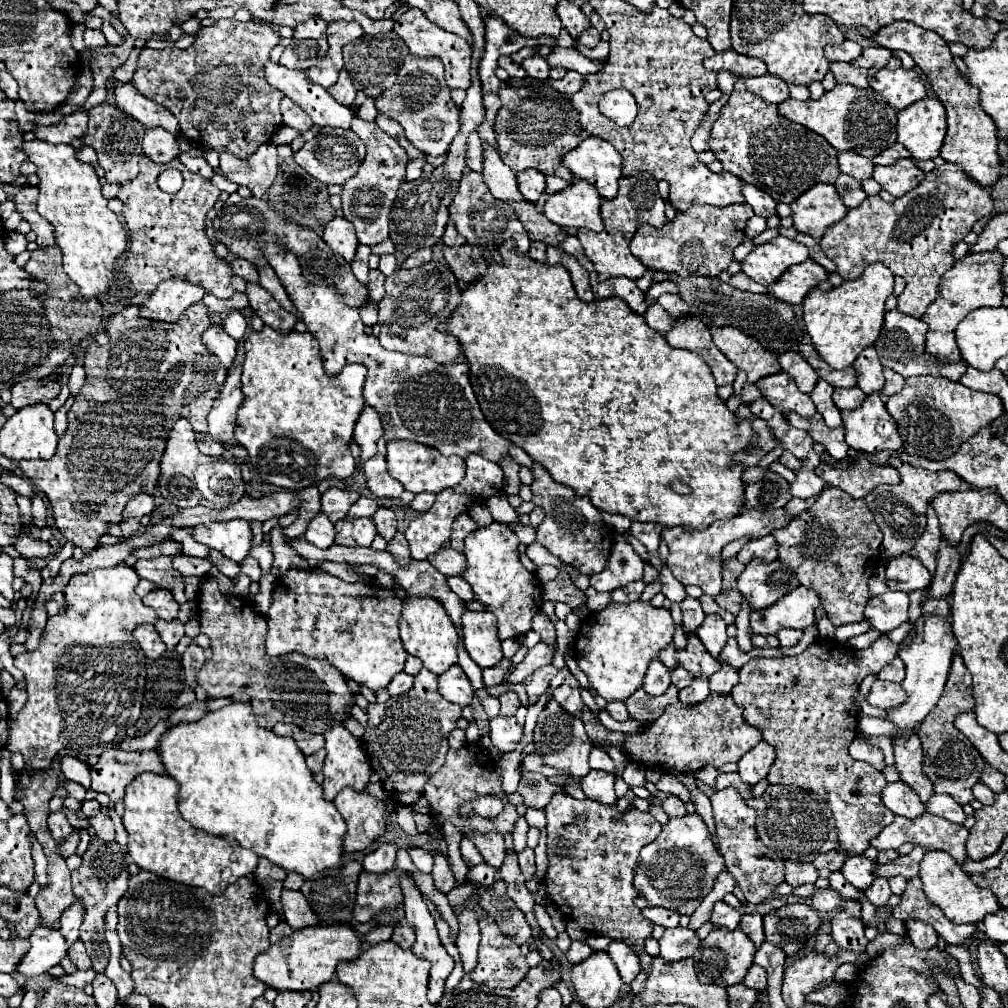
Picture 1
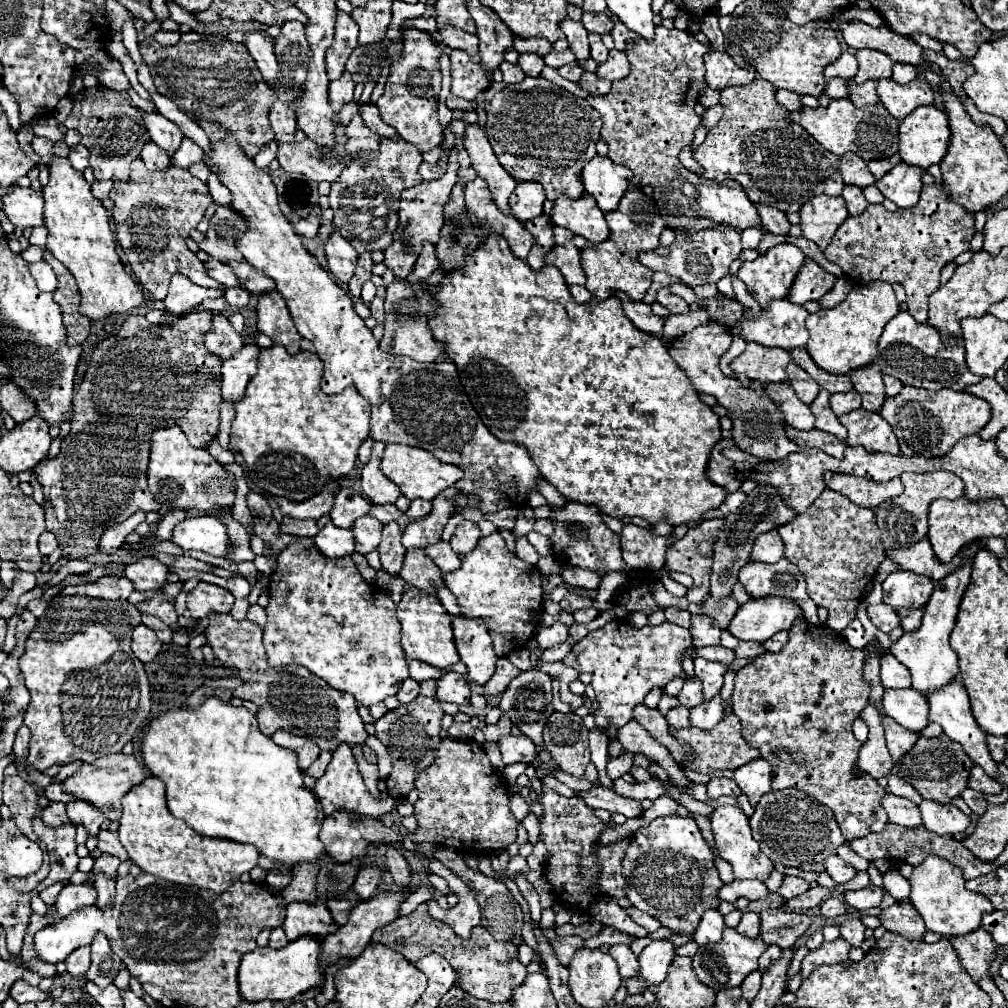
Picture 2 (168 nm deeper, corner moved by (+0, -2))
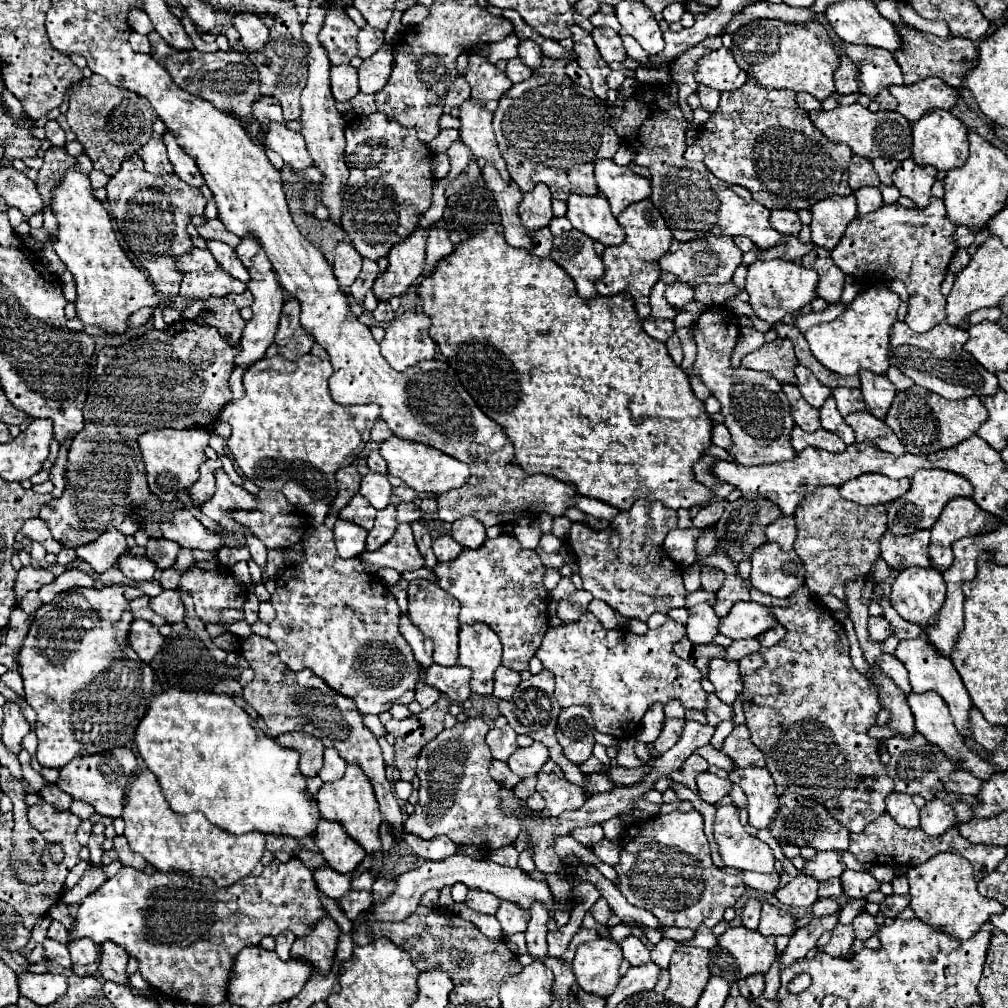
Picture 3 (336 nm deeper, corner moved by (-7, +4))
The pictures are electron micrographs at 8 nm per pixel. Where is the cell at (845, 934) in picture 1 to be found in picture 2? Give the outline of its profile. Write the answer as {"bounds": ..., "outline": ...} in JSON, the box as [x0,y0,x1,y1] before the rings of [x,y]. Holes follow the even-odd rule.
{"bounds":[840,918,864,946],"outline":[[[852,918],[852,920],[846,920],[840,924],[840,936],[850,942],[852,946],[860,946],[864,942],[864,924],[862,920],[858,918]]]}

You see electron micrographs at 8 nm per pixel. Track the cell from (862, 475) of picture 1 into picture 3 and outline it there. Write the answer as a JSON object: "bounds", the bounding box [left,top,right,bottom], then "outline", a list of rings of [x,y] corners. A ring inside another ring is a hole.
{"bounds":[839,474,911,506],"outline":[[[861,474],[841,484],[839,492],[847,500],[853,500],[861,506],[871,506],[871,504],[887,504],[887,502],[897,500],[909,490],[909,484],[911,484],[909,478],[891,480],[879,474]]]}

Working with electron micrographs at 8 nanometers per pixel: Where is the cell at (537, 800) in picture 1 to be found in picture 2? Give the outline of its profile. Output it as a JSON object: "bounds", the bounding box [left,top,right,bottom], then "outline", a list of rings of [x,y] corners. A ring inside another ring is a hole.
{"bounds":[522,812,538,846],"outline":[[[530,812],[524,820],[522,820],[522,826],[526,828],[528,832],[528,842],[534,846],[538,842],[538,818],[534,812]]]}

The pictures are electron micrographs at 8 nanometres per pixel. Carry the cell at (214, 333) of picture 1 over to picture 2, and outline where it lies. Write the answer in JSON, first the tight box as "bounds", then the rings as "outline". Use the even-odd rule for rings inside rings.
{"bounds":[206,314,244,360],"outline":[[[216,314],[212,318],[212,330],[206,336],[206,348],[220,356],[222,360],[230,358],[234,352],[238,352],[244,346],[242,336],[230,326],[228,318],[224,314]]]}

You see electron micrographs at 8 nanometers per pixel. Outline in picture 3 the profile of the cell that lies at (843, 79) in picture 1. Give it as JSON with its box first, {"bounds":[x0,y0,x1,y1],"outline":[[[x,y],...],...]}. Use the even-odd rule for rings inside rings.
{"bounds":[869,88,897,112],"outline":[[[883,88],[869,104],[869,110],[871,112],[877,112],[877,110],[895,110],[897,104],[895,104],[895,98],[891,96],[891,92],[887,88]]]}

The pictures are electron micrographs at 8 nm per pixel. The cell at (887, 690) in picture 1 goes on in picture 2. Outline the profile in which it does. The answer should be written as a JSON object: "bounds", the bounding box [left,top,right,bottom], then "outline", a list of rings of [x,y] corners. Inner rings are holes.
{"bounds":[882,688,928,734],"outline":[[[888,688],[882,706],[888,716],[914,734],[920,734],[928,726],[928,700],[918,690]]]}

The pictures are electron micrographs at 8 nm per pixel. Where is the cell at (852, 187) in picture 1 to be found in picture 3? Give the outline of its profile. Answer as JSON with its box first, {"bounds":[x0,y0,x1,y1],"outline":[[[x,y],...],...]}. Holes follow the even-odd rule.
{"bounds":[853,186,883,214],"outline":[[[863,186],[863,188],[857,188],[853,194],[857,198],[857,212],[859,214],[869,214],[869,212],[873,212],[875,208],[879,208],[883,204],[879,188]]]}

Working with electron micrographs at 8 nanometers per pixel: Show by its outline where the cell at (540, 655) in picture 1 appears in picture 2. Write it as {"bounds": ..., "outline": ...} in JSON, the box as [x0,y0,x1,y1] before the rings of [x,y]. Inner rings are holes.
{"bounds":[534,620,570,650],"outline":[[[556,620],[552,626],[540,628],[534,638],[536,638],[538,646],[540,646],[542,650],[546,650],[546,648],[552,648],[552,646],[556,646],[556,644],[562,644],[562,642],[568,638],[568,630],[570,630],[568,624],[562,624],[562,622]]]}

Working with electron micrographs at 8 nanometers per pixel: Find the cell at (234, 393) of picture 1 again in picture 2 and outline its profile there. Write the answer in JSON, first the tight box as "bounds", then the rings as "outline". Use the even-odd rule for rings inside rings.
{"bounds":[222,336,260,402],"outline":[[[254,336],[246,338],[246,344],[238,354],[222,362],[222,398],[228,402],[236,402],[242,398],[246,390],[246,382],[256,374],[260,346]]]}

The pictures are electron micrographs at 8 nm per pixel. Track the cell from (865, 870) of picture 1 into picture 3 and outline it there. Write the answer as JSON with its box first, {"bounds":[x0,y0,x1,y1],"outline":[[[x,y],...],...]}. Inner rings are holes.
{"bounds":[805,852,845,882],"outline":[[[817,852],[813,860],[807,860],[805,874],[813,876],[815,880],[823,882],[833,876],[841,876],[845,872],[845,864],[841,862],[839,852]]]}

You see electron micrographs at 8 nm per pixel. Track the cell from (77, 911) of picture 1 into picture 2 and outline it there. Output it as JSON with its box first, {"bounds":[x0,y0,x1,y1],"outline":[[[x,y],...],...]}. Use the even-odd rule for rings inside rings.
{"bounds":[56,882,96,916],"outline":[[[68,882],[60,896],[58,896],[58,902],[56,902],[56,912],[60,916],[68,916],[72,914],[74,910],[82,908],[82,906],[88,906],[88,904],[94,904],[96,902],[96,890],[94,886],[88,886],[88,884],[72,884]]]}

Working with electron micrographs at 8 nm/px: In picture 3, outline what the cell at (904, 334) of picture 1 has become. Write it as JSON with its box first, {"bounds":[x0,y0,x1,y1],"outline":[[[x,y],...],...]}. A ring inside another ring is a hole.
{"bounds":[889,320,997,400],"outline":[[[897,320],[891,326],[889,342],[889,362],[897,366],[905,376],[909,376],[917,386],[923,386],[947,400],[967,398],[971,394],[987,396],[997,390],[997,376],[987,372],[969,352],[963,350],[963,344],[969,340],[969,332],[963,328],[949,326],[947,322],[937,324],[935,328],[919,334],[913,332],[905,322]]]}

